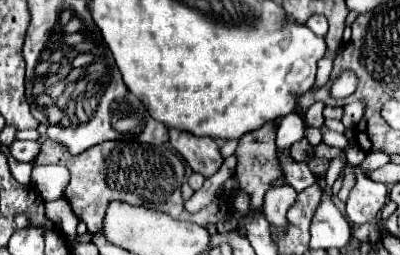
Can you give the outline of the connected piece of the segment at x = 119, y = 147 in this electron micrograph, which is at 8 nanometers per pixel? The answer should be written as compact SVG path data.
M46 139L42 143L40 155L34 159L34 165L62 165L70 171L70 181L64 189L64 197L72 205L76 217L88 225L88 231L100 229L108 201L154 207L156 211L164 211L178 221L192 221L206 229L210 223L218 223L218 219L226 217L226 203L222 199L214 199L214 205L208 205L206 211L198 211L194 215L184 211L184 199L180 195L180 187L184 183L184 165L180 163L180 157L174 153L174 149L170 149L168 145L146 145L140 141L106 141L90 147L78 157L72 157L62 145Z

